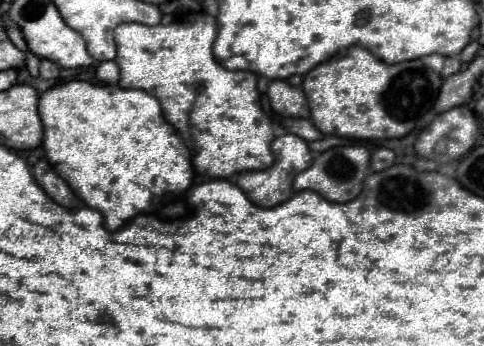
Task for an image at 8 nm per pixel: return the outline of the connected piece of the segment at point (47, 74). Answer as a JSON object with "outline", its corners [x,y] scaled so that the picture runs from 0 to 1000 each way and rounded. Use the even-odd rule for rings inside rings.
{"outline":[[[85,173],[85,225],[93,231],[110,231],[110,225],[122,225],[122,191],[101,179],[101,173]]]}

